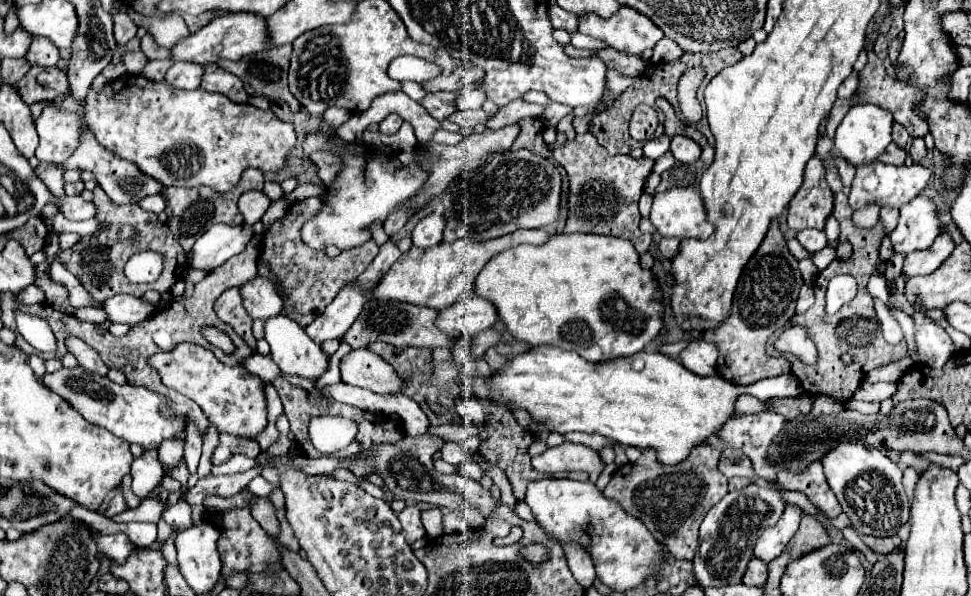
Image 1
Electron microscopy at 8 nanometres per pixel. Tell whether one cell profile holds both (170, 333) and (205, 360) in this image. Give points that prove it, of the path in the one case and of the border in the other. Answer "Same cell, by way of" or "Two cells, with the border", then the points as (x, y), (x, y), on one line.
Two cells, with the border (154, 356), (157, 353), (175, 349), (179, 343), (195, 342), (196, 345), (212, 351), (219, 361), (232, 366)

